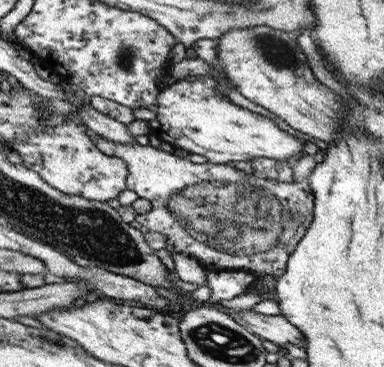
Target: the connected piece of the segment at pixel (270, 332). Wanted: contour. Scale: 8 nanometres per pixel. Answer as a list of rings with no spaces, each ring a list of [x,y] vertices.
[[[218,301],[215,302],[215,308],[232,316],[234,322],[246,326],[252,334],[261,337],[264,341],[282,346],[288,342],[305,346],[304,334],[294,324],[290,324],[284,315],[264,315],[252,309],[232,311]]]

